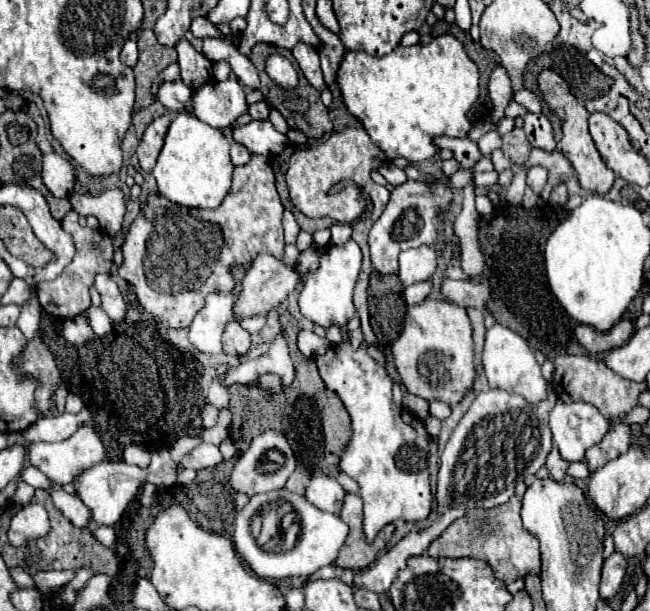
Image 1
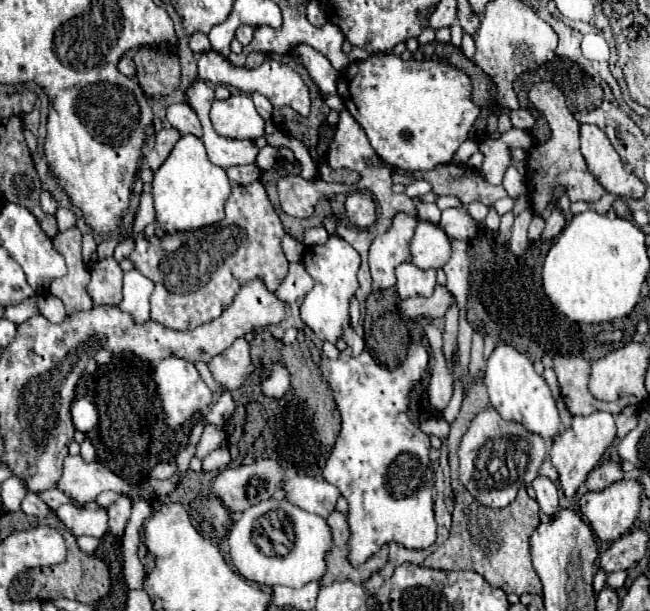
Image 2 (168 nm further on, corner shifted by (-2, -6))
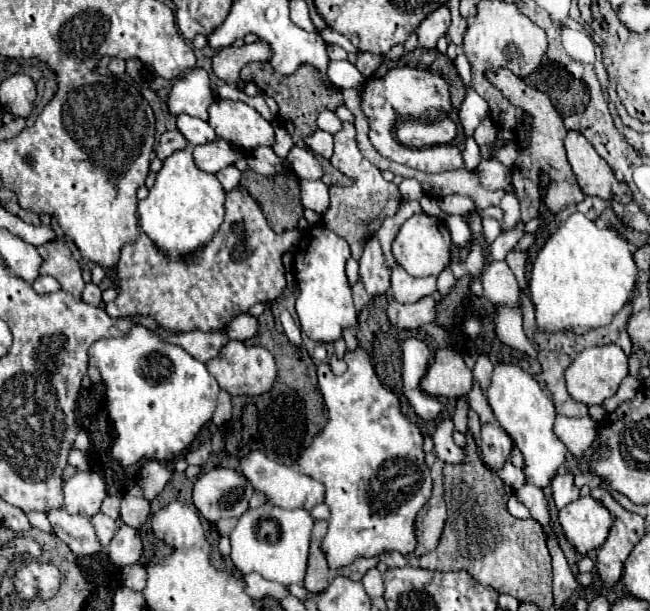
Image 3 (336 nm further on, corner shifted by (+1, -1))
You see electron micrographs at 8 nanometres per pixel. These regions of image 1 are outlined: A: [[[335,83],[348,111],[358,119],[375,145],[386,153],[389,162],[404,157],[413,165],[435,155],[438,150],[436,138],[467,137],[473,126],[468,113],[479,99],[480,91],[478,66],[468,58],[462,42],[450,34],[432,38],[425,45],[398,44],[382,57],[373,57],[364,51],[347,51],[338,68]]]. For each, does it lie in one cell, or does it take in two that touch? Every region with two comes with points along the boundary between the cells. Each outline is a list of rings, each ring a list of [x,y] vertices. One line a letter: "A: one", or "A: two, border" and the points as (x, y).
A: one

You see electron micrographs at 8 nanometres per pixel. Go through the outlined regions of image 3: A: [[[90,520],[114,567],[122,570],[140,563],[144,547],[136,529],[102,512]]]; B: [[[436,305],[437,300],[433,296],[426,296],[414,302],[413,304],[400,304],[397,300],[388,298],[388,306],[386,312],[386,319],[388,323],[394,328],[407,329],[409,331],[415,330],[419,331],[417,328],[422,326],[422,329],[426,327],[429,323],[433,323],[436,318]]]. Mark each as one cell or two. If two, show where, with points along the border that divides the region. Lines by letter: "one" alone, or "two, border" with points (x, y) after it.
A: two, border (116, 519), (117, 528), (108, 543), (106, 551)
B: one

